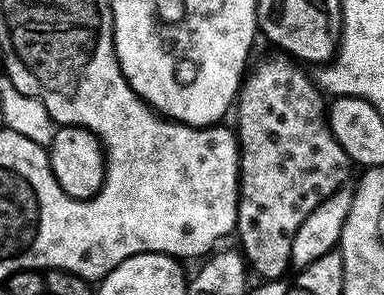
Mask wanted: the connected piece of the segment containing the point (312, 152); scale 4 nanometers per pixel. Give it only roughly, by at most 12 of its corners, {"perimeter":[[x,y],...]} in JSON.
{"perimeter":[[289,55],[245,74],[240,252],[285,278],[292,234],[347,184],[328,101]]}

